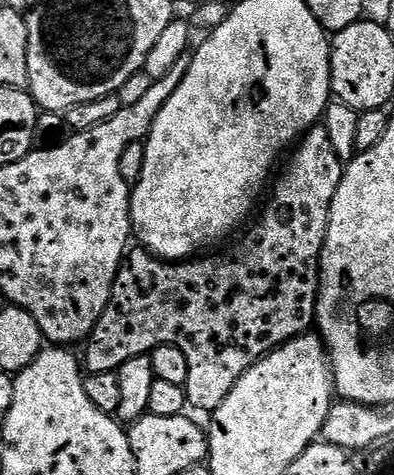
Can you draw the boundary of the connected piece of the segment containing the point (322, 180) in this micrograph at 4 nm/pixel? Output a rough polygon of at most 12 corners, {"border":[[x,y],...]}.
{"border":[[313,126],[221,258],[132,248],[88,374],[186,352],[211,412],[316,321],[344,175]]}

